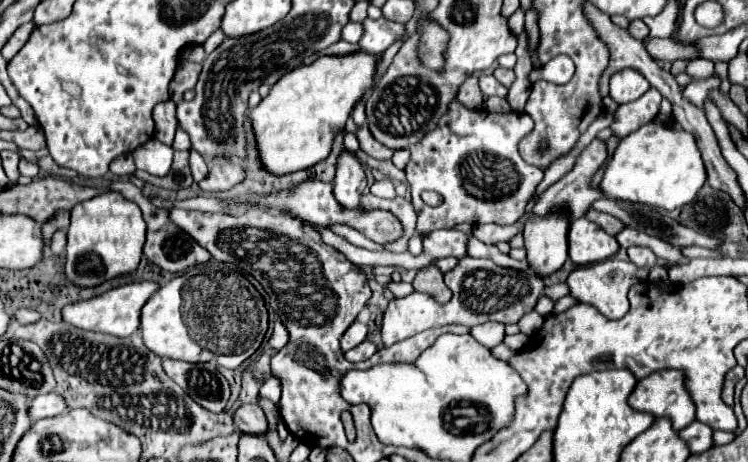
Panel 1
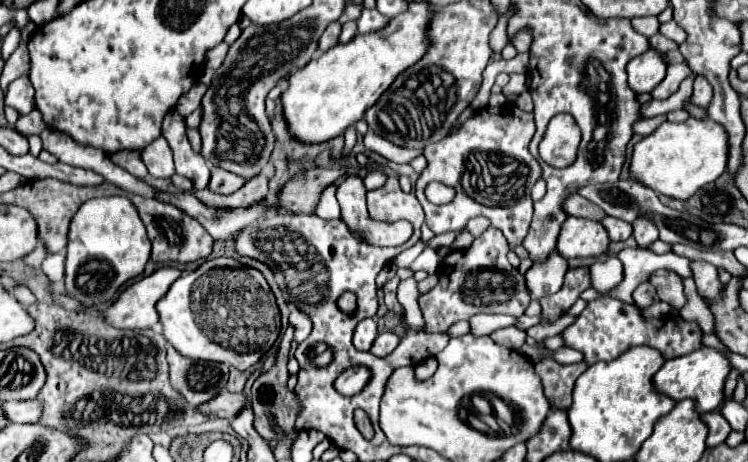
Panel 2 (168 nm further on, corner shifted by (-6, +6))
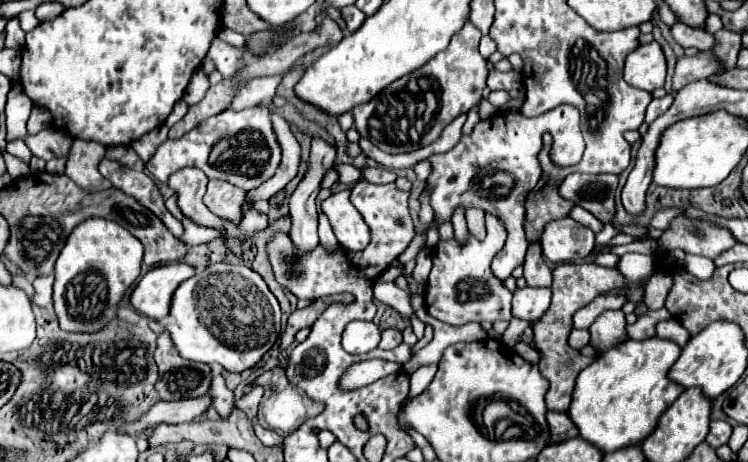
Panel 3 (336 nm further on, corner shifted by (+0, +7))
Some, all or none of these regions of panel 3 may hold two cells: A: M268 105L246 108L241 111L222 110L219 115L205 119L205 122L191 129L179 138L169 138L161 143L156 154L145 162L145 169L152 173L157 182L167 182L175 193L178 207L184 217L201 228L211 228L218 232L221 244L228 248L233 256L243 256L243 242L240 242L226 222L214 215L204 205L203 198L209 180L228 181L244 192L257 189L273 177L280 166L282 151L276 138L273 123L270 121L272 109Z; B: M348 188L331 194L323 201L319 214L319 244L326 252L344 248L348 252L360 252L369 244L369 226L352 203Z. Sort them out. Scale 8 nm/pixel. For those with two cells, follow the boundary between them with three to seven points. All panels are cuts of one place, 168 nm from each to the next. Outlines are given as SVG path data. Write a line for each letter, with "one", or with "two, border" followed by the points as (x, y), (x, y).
A: two, border (208, 180), (198, 168), (185, 167), (174, 172), (167, 181)
B: two, border (322, 211), (331, 229), (341, 247)

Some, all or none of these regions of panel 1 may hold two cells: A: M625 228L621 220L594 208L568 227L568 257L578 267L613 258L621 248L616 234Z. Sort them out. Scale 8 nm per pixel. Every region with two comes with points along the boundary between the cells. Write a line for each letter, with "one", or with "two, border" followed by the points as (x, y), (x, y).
A: two, border (584, 217), (597, 223), (609, 235), (615, 237)

